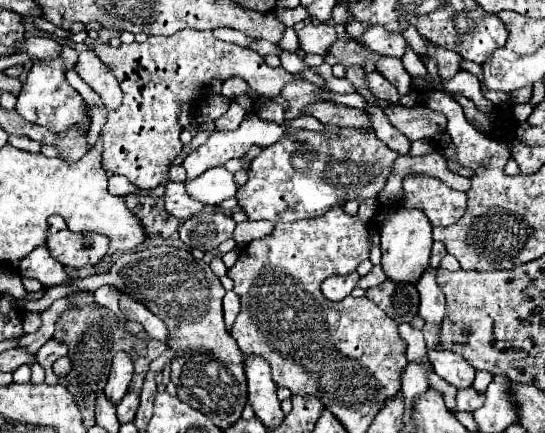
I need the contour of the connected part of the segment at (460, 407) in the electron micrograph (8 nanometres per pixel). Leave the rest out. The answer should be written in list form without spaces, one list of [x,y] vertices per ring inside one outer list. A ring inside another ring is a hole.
[[[469,387],[465,391],[457,391],[455,409],[451,409],[451,413],[457,413],[457,411],[475,411],[477,407],[481,407],[483,401],[485,401],[485,395],[477,393],[473,387]]]

